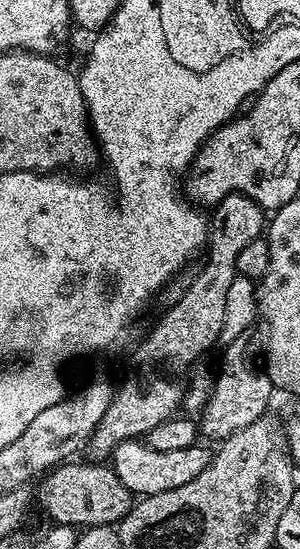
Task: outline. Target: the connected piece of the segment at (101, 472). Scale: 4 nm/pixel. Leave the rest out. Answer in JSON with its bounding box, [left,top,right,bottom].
[34,463,133,527]

